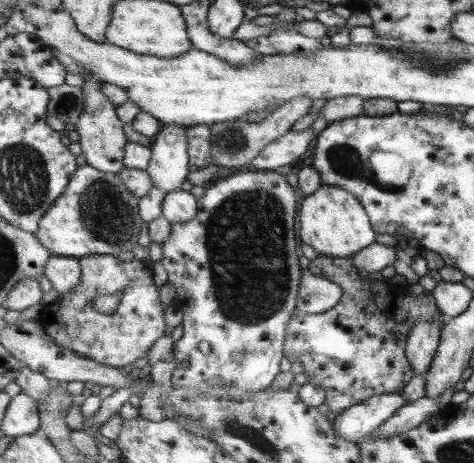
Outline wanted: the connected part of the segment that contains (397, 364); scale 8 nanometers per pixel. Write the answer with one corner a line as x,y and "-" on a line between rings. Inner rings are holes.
319,255
309,266
310,272
328,278
331,282
343,287
344,295
341,302
331,310
315,314
295,314
290,320
287,331
284,355
290,362
300,362
304,368
307,382
312,382
325,389
327,398
325,405
330,409
332,417
338,417
349,407
359,405
375,396
400,393
409,382
395,382
395,372
405,374
405,344
417,322
434,320
439,324
447,323
446,314
439,308
435,300
434,291
427,291
423,296
412,295
407,286
390,284
383,280
383,284
375,283
375,276
371,275
367,281
360,280
359,271
352,263
352,259
327,257

